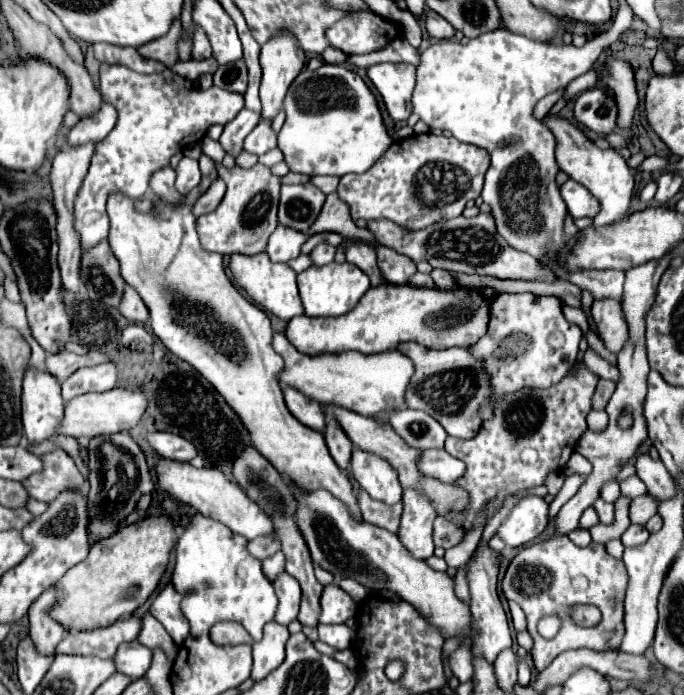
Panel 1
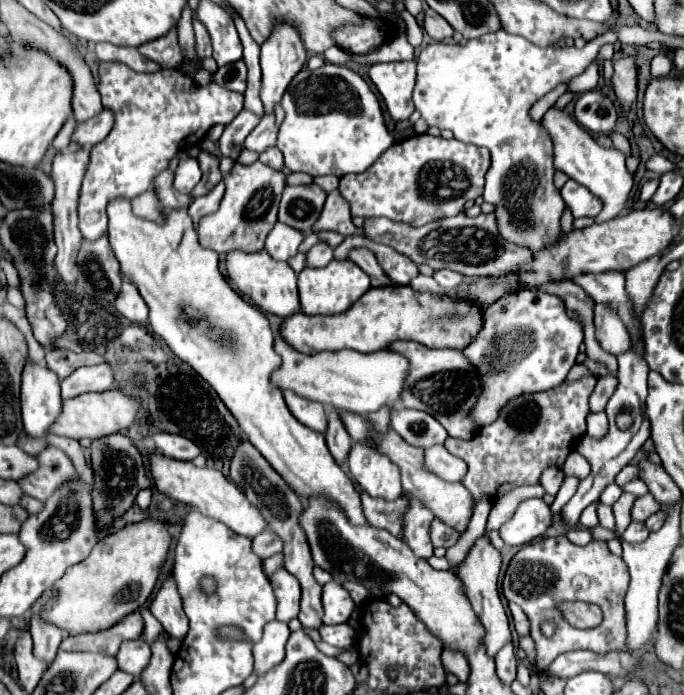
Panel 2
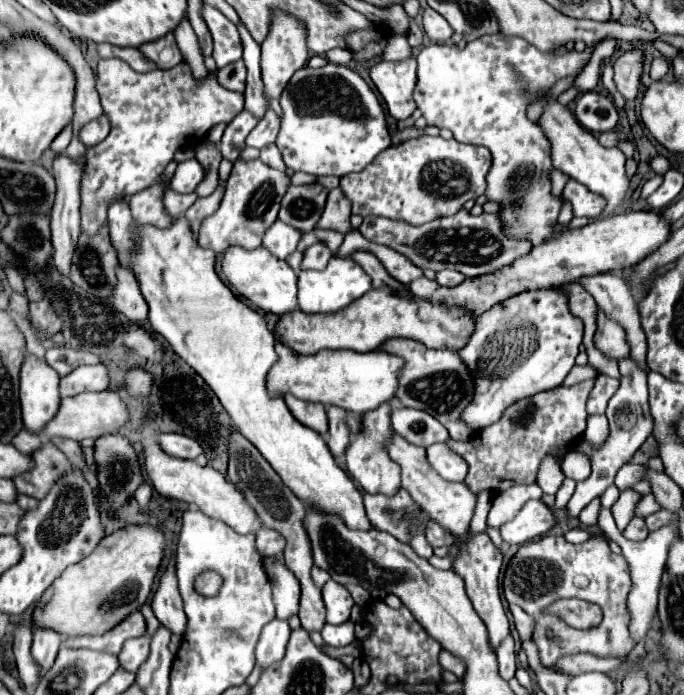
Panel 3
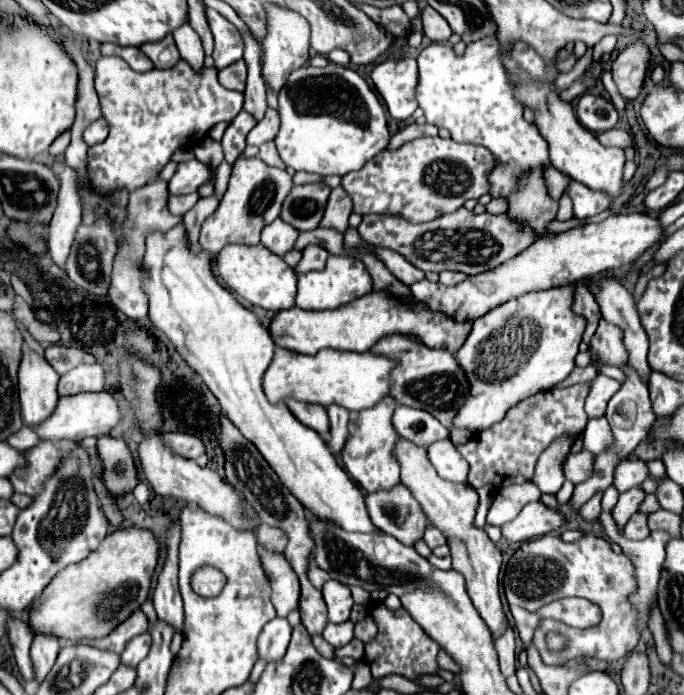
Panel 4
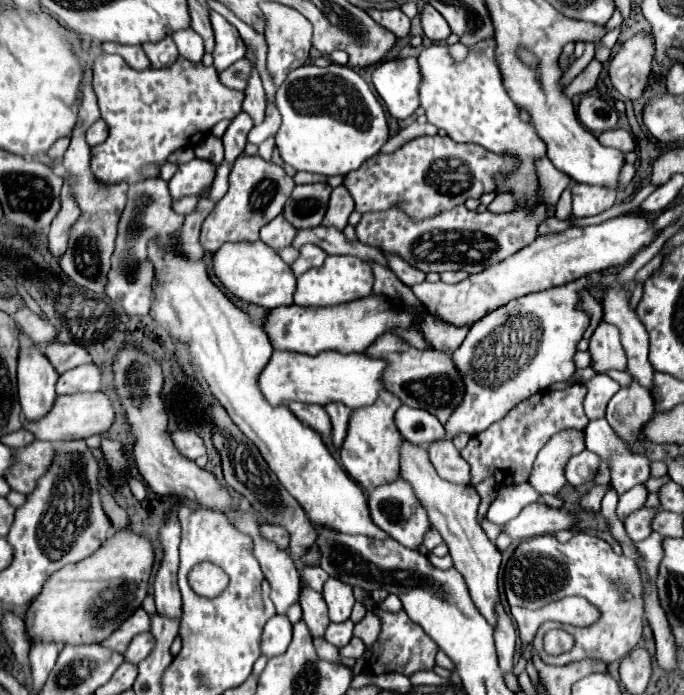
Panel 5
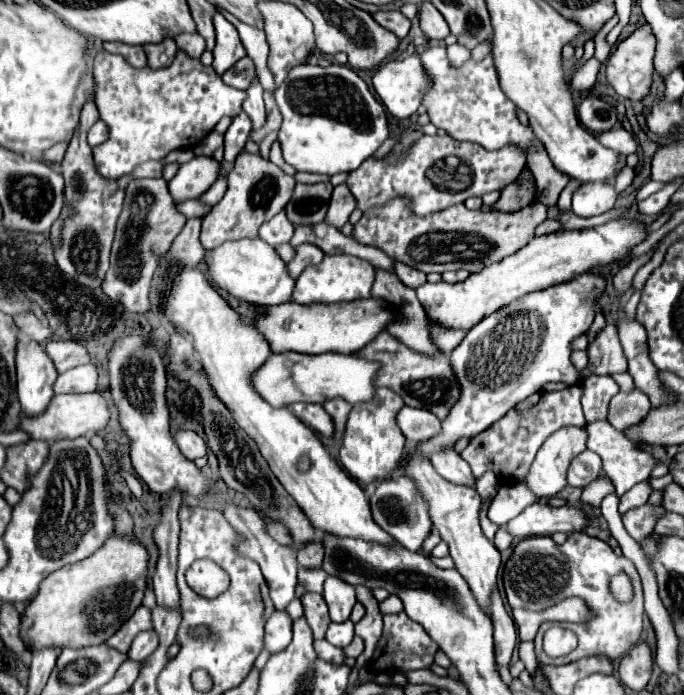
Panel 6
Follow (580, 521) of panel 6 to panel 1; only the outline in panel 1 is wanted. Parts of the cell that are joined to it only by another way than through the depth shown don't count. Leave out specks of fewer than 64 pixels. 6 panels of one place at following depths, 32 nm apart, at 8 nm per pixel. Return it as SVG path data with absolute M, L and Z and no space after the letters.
M522 496L498 528L498 538L512 548L532 542L548 526L548 504L540 496Z

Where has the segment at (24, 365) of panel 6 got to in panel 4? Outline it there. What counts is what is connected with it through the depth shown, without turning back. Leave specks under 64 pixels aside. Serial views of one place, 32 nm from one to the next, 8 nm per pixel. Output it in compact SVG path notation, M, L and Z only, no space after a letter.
M24 348L24 356L20 362L20 404L22 404L22 416L24 424L30 428L40 426L58 404L58 372L48 366L48 362L38 356L36 352Z

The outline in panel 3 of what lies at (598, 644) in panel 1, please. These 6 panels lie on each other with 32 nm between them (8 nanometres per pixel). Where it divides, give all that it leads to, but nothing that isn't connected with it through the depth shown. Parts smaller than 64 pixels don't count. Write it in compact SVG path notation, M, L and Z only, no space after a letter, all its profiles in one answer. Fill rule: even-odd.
M544 536L534 542L526 542L512 556L504 574L504 596L510 604L518 604L534 618L534 642L538 646L542 666L552 666L562 654L592 652L596 656L624 656L632 650L628 634L628 610L626 596L630 592L630 572L624 556L614 554L608 542L602 538L590 538L584 544L570 544L564 536ZM560 598L580 598L594 602L602 608L604 620L590 630L576 630L564 620L552 614L544 614L544 608ZM546 628L554 632L554 638L546 636Z

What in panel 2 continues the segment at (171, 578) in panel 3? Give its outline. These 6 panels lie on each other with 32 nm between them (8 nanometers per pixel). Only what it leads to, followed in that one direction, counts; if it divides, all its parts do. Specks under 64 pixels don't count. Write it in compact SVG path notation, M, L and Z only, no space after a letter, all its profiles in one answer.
M172 576L166 578L166 582L162 584L160 592L150 604L150 612L172 638L184 640L184 636L188 634L188 618L182 610L182 600Z

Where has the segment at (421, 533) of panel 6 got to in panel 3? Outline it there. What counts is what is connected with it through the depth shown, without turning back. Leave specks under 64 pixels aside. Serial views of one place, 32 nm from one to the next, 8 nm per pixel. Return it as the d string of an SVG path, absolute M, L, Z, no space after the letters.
M400 490L396 496L370 496L364 494L364 508L370 524L378 530L390 532L394 538L408 542L410 514L414 512L414 500L406 490Z

